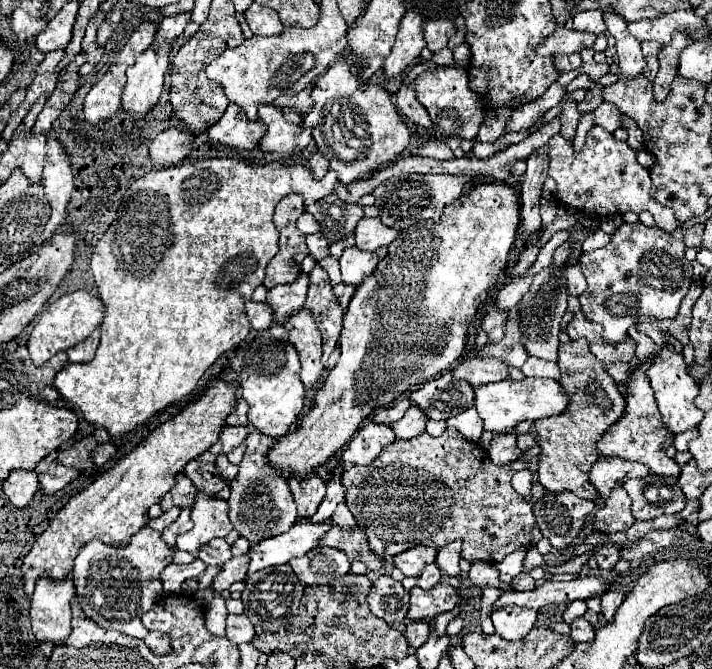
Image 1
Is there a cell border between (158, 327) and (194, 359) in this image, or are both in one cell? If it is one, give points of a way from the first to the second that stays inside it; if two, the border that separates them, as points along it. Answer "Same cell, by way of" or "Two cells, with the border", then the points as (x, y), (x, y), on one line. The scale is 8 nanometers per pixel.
Same cell, by way of (191, 359)

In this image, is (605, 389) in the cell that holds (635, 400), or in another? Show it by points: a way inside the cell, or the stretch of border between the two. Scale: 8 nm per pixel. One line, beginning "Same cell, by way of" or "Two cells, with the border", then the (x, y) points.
Two cells, with the border (596, 456), (595, 443), (598, 442), (599, 437), (602, 437), (602, 434), (605, 434), (608, 428), (618, 422), (624, 415), (626, 403), (620, 386)

